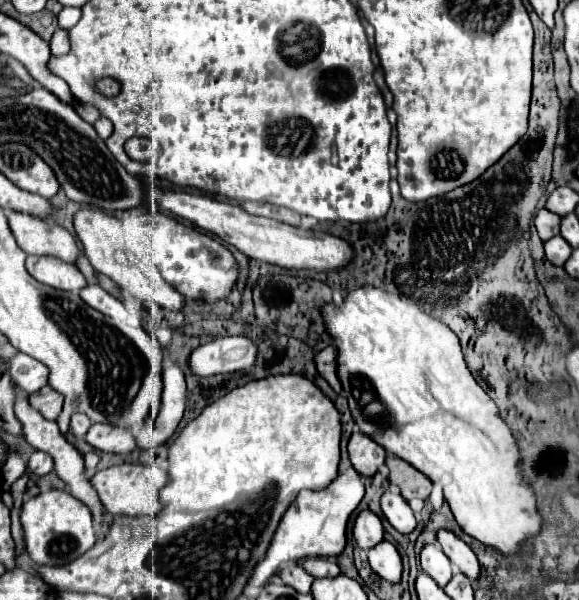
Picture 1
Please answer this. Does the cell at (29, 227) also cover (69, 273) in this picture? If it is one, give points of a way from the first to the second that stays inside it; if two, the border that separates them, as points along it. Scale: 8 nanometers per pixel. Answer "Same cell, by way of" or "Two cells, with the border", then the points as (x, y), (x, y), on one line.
Two cells, with the border (28, 255), (58, 256), (58, 259), (65, 260), (66, 263), (76, 263)

